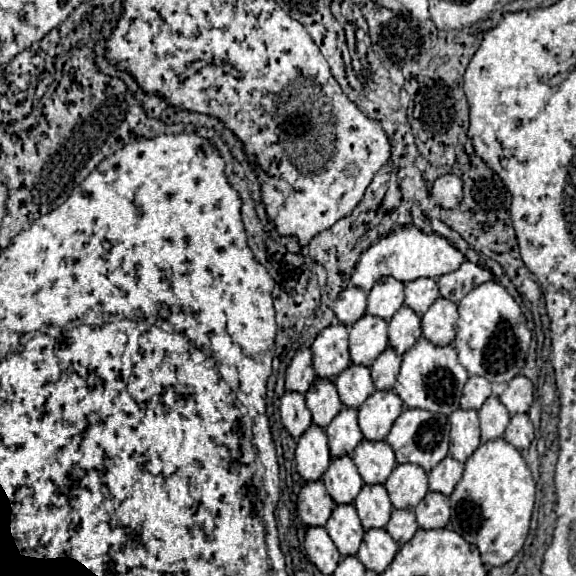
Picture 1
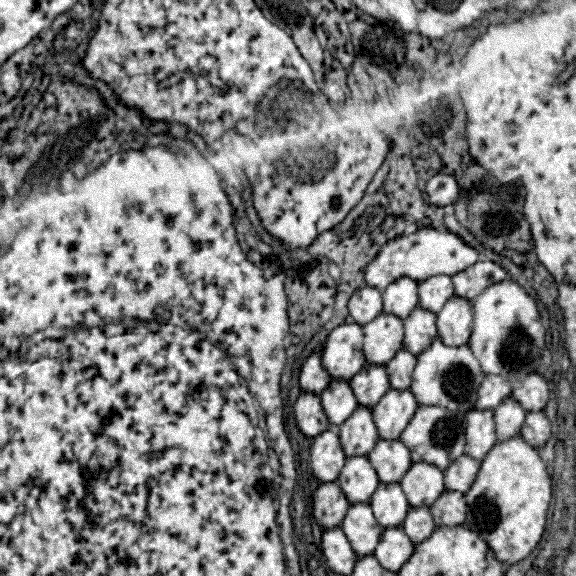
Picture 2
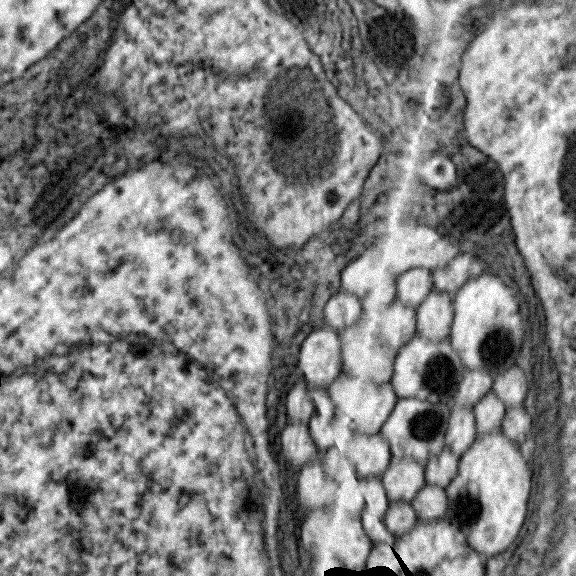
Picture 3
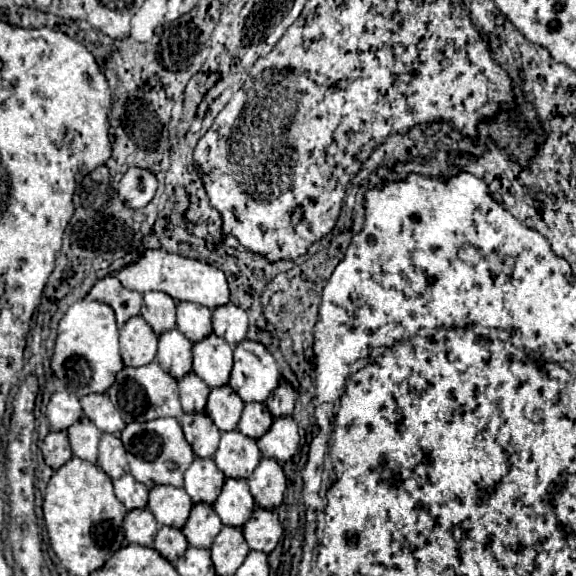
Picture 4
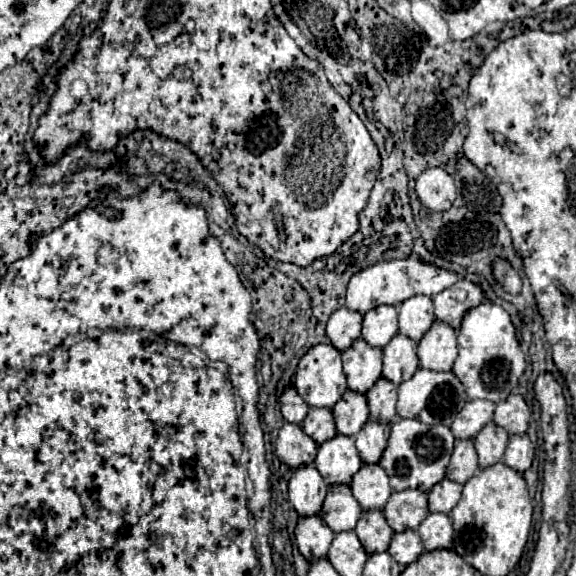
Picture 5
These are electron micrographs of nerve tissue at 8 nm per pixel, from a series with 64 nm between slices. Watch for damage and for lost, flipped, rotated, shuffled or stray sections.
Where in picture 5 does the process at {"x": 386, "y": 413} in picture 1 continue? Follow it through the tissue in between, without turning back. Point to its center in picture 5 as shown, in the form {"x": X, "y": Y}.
{"x": 371, "y": 440}

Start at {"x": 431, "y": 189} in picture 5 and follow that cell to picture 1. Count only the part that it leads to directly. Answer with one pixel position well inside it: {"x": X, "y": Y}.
{"x": 447, "y": 191}

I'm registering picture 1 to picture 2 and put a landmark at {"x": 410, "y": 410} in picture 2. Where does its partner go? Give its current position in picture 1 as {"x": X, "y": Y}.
{"x": 394, "y": 416}

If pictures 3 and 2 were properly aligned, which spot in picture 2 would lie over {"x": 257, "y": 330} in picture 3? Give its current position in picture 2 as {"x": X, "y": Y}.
{"x": 270, "y": 308}

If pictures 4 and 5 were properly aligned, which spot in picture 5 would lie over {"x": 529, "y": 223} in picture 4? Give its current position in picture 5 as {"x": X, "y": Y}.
{"x": 46, "y": 223}

